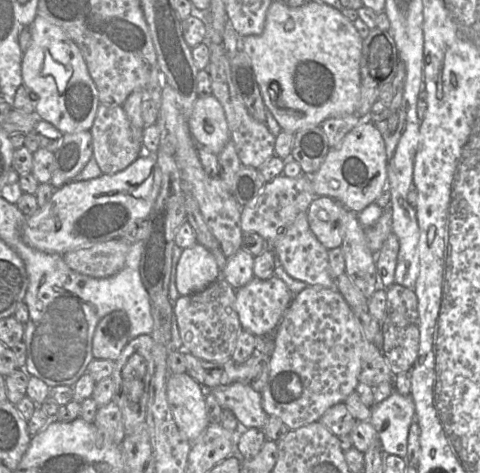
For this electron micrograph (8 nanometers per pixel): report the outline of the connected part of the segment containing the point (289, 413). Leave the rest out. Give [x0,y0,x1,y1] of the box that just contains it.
[261,285,367,430]

